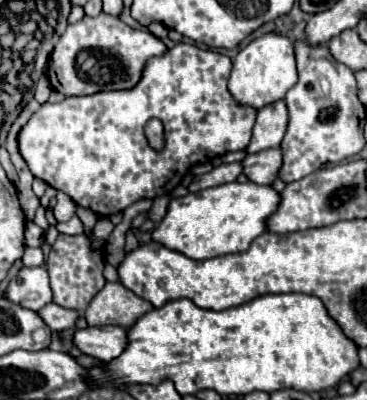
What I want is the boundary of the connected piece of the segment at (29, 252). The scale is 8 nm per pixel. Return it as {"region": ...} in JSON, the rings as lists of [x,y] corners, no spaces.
{"region":[[[27,248],[23,254],[23,266],[41,266],[45,260],[43,250],[41,248]]]}

